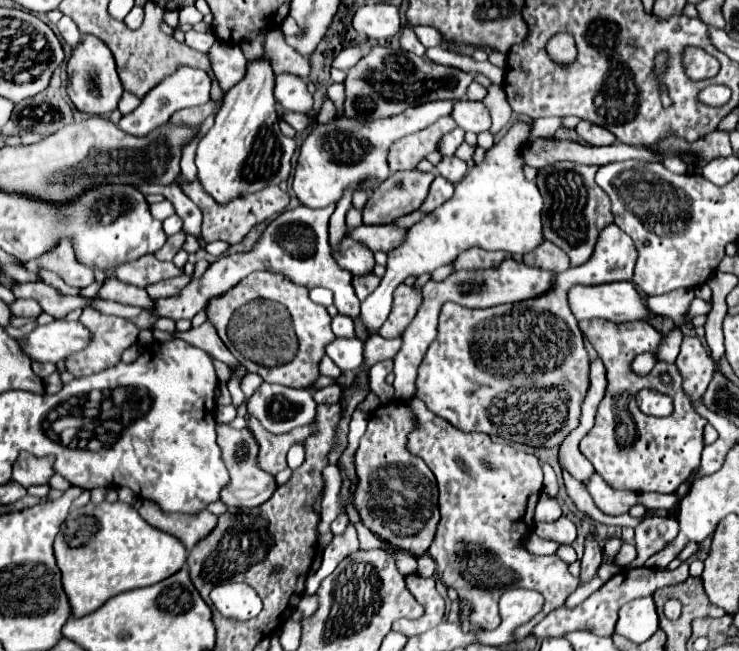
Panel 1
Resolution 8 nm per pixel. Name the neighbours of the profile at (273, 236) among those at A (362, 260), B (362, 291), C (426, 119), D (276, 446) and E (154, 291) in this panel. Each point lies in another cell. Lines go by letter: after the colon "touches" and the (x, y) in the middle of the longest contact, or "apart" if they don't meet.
A: touches (340, 265)
B: touches (354, 291)
C: touches (317, 207)
D: apart
E: touches (175, 294)

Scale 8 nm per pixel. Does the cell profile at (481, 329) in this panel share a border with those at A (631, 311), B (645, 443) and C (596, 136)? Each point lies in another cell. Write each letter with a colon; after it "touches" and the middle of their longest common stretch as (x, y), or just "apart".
A: touches (588, 285)
B: touches (580, 329)
C: apart

